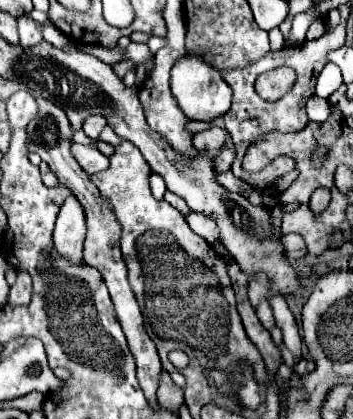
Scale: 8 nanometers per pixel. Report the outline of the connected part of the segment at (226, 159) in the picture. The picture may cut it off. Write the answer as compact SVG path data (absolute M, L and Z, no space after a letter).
M230 145L222 147L222 149L216 153L216 157L214 157L216 171L218 171L218 173L228 173L230 167L232 167L232 161L234 161L234 159L236 159L236 149L230 147Z

